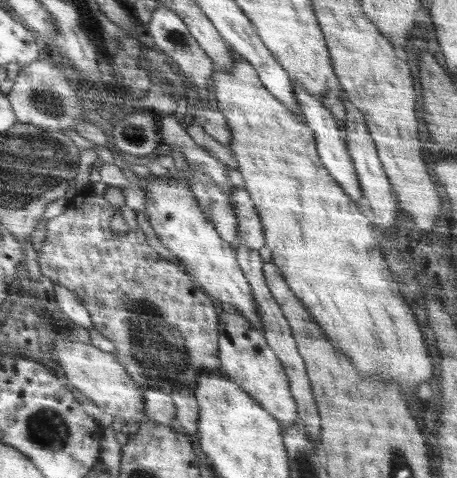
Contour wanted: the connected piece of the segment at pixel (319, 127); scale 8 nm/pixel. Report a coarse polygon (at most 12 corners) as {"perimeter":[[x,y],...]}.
{"perimeter":[[295,84],[301,116],[322,165],[352,200],[363,201],[336,119]]}

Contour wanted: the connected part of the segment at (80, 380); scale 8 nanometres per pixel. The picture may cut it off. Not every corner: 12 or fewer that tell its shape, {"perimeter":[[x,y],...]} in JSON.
{"perimeter":[[79,339],[55,343],[72,385],[111,415],[142,425],[146,387]]}

